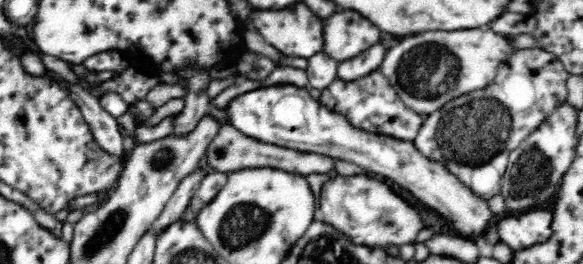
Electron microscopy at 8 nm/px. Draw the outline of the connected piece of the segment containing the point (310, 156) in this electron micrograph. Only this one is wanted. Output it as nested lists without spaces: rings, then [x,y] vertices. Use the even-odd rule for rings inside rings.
[[[232,125],[220,127],[218,135],[214,137],[214,141],[210,143],[207,149],[206,159],[208,159],[207,165],[211,165],[216,172],[222,171],[222,173],[226,173],[226,171],[238,171],[238,169],[274,167],[274,169],[286,169],[286,171],[294,171],[294,173],[302,173],[302,175],[312,175],[312,173],[328,174],[332,169],[335,169],[336,161],[332,157],[319,155],[318,153],[306,153],[296,149],[256,141],[252,137],[242,135]]]

